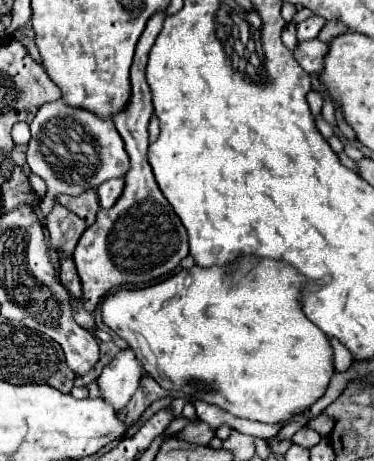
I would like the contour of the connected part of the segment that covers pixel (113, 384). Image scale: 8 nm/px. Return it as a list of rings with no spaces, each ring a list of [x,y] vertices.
[[[130,347],[122,349],[116,359],[102,369],[98,377],[100,397],[120,415],[136,393],[142,377],[142,365],[136,361]]]

